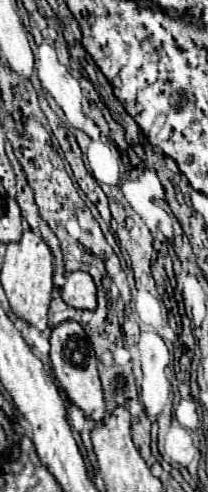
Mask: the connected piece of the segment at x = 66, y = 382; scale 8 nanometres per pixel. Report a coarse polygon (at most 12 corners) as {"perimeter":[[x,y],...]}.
{"perimeter":[[75,320],[51,332],[51,364],[69,400],[105,416],[93,344]]}

